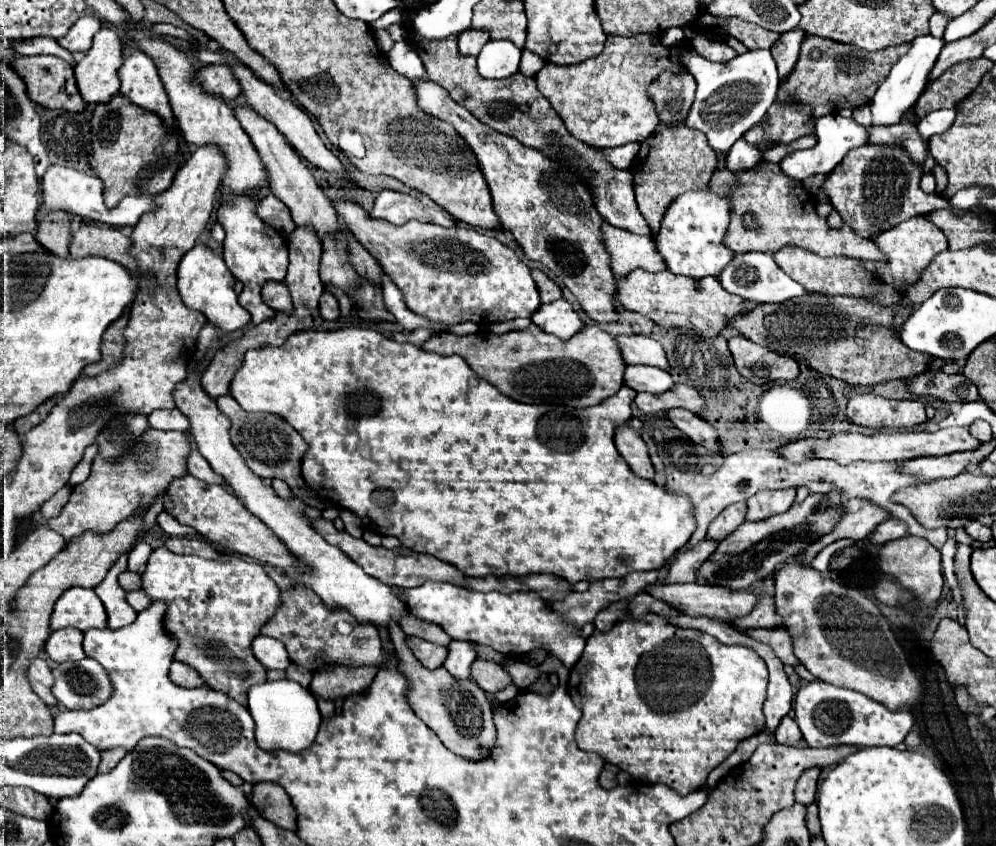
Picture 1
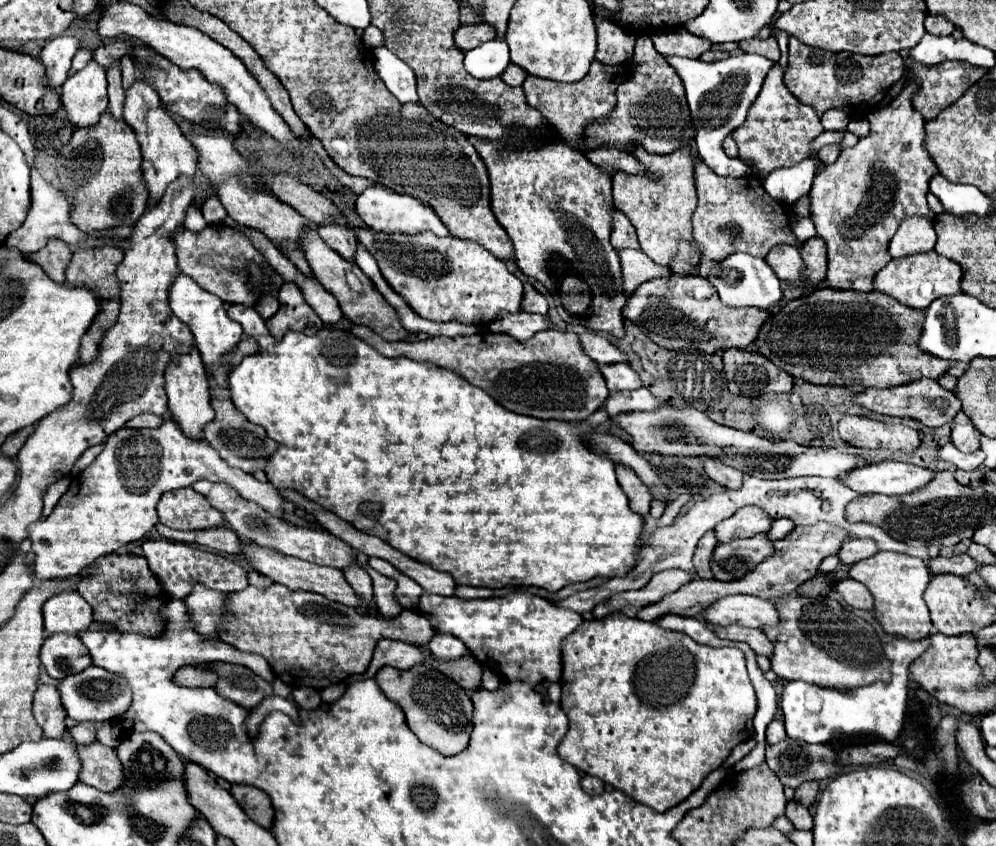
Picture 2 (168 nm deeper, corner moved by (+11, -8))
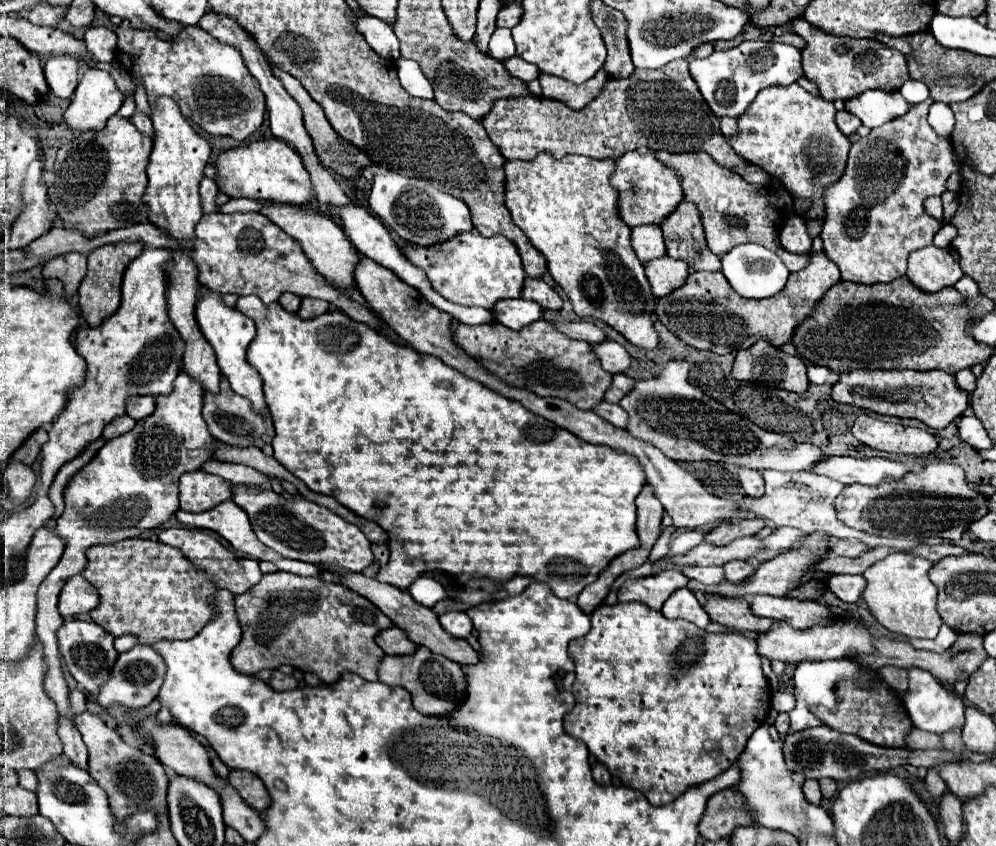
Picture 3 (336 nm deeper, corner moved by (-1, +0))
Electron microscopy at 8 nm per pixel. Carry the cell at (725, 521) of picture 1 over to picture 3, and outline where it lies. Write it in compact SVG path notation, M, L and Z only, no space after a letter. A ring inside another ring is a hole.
M732 560L732 562L724 564L724 570L726 570L726 580L736 582L736 584L742 584L742 582L746 582L754 574L756 568L752 568L744 560Z

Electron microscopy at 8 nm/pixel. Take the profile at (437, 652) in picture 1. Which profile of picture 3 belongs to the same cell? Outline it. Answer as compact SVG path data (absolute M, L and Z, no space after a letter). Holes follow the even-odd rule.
M396 626L378 632L378 636L376 636L376 644L378 644L386 654L390 654L390 656L412 654L412 652L416 650L416 644L410 642L408 636L406 636L400 628L396 628Z

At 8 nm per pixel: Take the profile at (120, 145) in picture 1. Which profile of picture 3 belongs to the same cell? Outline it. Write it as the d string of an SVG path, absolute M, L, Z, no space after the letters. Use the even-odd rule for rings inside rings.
M112 116L104 130L80 134L72 142L62 146L54 162L56 182L50 192L50 204L52 210L60 216L64 228L78 230L86 238L94 238L110 230L148 222L148 206L144 204L142 196L148 186L146 166L150 160L150 152L152 152L152 138L142 136L130 120L124 120L120 116Z

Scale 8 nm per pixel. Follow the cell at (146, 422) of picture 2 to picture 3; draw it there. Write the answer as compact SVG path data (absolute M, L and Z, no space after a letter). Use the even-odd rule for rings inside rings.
M132 396L126 402L126 414L134 420L142 420L144 416L150 416L154 412L156 404L152 396Z

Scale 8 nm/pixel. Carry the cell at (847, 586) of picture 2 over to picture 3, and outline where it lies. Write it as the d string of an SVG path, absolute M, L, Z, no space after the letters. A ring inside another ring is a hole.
M828 576L826 588L834 592L842 602L858 602L860 594L864 590L864 578L862 576Z

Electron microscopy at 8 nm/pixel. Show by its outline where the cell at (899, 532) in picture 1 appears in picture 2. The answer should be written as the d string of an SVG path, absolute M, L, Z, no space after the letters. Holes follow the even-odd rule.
M848 538L844 542L844 548L838 552L840 562L844 564L856 564L864 558L870 558L878 552L878 544L874 540L866 540L866 538Z

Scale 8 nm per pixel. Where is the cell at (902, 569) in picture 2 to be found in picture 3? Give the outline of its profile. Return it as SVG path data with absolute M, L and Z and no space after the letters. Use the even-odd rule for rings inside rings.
M904 552L890 554L872 564L864 572L866 588L862 592L870 614L890 632L908 638L934 638L942 626L942 620L936 612L936 586L928 578L930 568L932 562Z

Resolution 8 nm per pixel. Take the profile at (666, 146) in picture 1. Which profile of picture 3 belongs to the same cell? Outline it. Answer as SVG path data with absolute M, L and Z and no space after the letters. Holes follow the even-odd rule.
M684 200L684 204L680 204L680 208L676 208L668 220L664 220L660 228L664 232L668 256L684 260L692 270L718 272L720 258L706 246L704 228L698 214L698 208Z

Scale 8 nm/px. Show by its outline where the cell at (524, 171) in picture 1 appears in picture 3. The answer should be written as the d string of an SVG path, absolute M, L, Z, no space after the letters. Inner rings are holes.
M540 154L538 158L530 160L530 162L524 162L524 160L522 162L520 160L514 162L512 160L512 162L506 162L506 206L512 212L514 222L522 228L522 232L530 238L530 242L546 256L548 272L562 286L562 290L568 294L568 298L570 298L570 302L574 306L574 312L580 318L592 316L594 320L602 320L604 324L608 324L614 330L618 330L630 344L634 344L638 348L654 350L654 348L660 348L662 346L660 344L660 338L658 338L658 332L654 330L654 320L652 320L652 314L654 314L654 308L656 308L656 298L654 298L652 288L650 288L650 282L648 282L648 278L644 274L644 266L640 264L636 252L632 250L632 244L630 244L630 228L616 214L616 190L610 186L612 172L614 172L614 160L592 160L592 158L586 158L586 156L564 156L562 160L556 160L550 154Z

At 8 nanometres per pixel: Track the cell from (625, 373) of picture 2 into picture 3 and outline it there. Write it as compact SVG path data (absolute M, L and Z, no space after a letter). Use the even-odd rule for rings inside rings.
M602 340L598 344L592 344L592 352L598 356L602 368L610 374L620 374L630 368L628 352L614 340Z

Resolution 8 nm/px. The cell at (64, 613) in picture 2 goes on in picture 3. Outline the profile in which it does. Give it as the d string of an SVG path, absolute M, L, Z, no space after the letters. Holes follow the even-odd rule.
M80 574L66 580L58 602L60 614L64 618L90 612L92 608L96 608L96 604L98 604L98 592L88 580L84 580Z

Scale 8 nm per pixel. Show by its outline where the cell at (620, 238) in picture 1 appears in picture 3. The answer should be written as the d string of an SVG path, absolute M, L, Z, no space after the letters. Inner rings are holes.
M670 256L652 260L652 264L644 264L644 268L656 298L668 296L676 288L680 288L688 278L688 264L684 264L682 260L672 260Z

